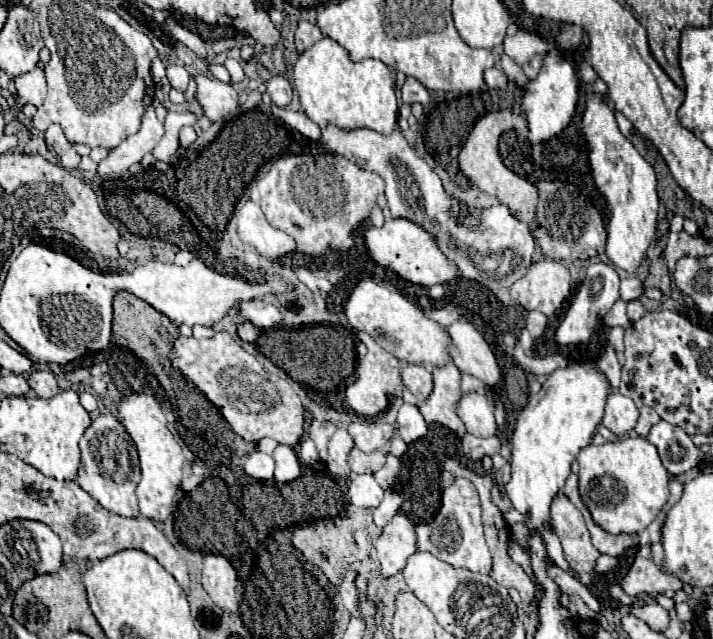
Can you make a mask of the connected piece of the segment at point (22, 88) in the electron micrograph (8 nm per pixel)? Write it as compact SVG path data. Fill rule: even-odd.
M35 68L31 72L25 72L21 76L15 78L15 88L17 88L17 104L15 108L21 108L23 104L33 104L39 106L45 98L47 92L47 82L45 82L45 74L41 68Z

